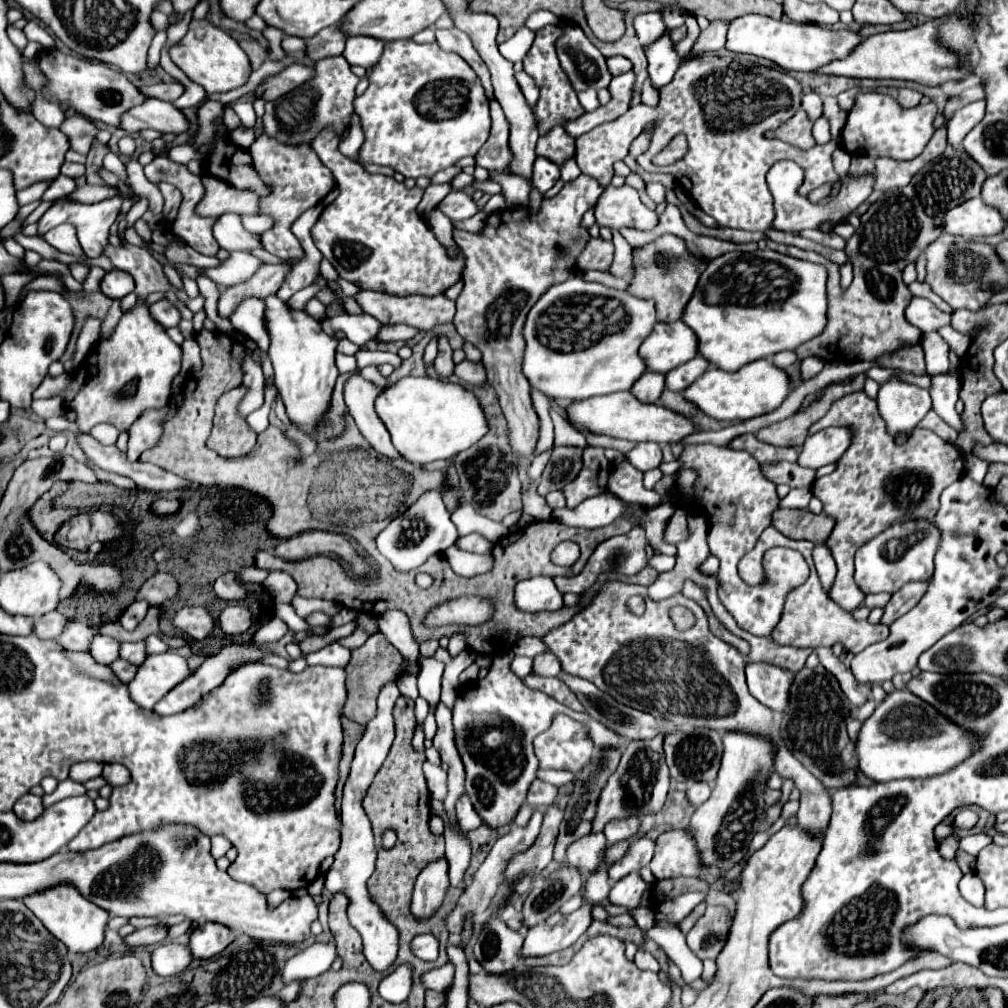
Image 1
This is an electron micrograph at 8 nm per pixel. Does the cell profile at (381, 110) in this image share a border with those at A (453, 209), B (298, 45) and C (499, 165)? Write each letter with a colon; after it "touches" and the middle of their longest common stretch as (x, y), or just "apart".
A: apart
B: apart
C: touches (489, 128)

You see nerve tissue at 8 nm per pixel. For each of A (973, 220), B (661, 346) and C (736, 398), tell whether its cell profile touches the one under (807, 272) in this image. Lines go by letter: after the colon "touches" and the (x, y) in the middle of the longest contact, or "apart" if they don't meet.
A: apart
B: touches (694, 333)
C: touches (741, 367)

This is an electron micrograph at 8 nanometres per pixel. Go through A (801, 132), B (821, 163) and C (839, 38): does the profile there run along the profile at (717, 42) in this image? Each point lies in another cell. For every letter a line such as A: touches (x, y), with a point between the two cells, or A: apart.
A: apart
B: touches (704, 52)
C: touches (727, 33)

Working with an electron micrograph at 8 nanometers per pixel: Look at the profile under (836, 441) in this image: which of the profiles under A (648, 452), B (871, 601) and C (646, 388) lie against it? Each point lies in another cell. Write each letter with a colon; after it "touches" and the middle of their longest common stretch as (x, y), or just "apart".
A: apart
B: apart
C: apart

